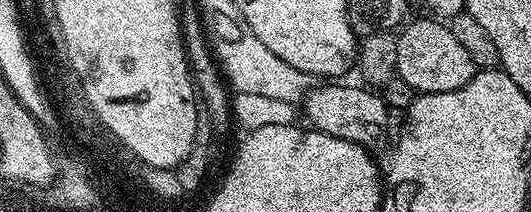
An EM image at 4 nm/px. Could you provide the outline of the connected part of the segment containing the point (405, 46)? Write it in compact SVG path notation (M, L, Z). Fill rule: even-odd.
M414 18L399 31L396 40L398 44L396 78L405 82L416 94L454 92L470 84L478 67L474 60L470 60L466 48L462 48L462 43L454 37L451 25L444 23L443 26L432 18Z

